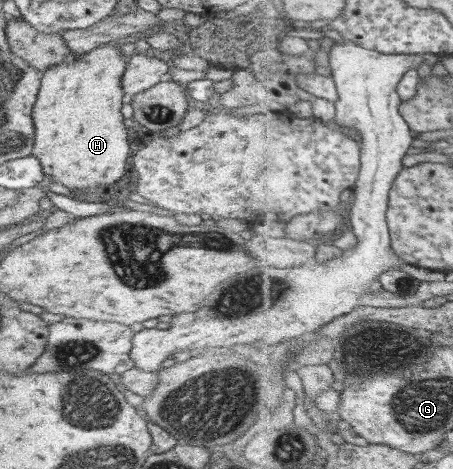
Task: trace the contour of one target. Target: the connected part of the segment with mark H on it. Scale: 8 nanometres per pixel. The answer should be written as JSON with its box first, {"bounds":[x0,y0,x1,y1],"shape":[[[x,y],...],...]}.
{"bounds":[31,44,130,191],"shape":[[[99,44],[88,52],[77,55],[75,60],[61,62],[47,68],[40,74],[40,84],[33,104],[31,119],[34,127],[31,155],[39,160],[43,176],[50,176],[51,182],[58,182],[70,191],[83,191],[94,186],[108,186],[124,174],[130,158],[126,141],[126,127],[120,113],[122,106],[121,74],[126,62],[119,49],[112,45]]]}

